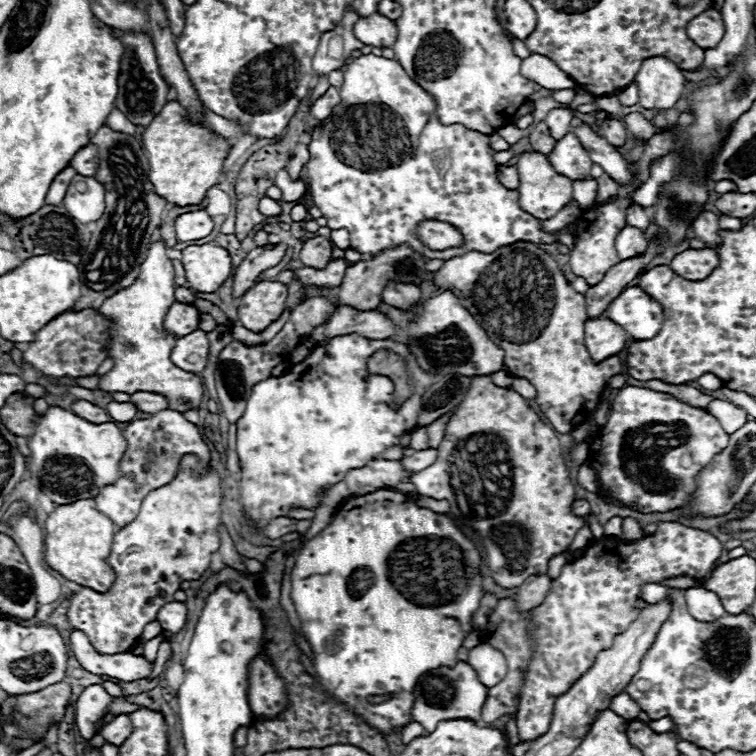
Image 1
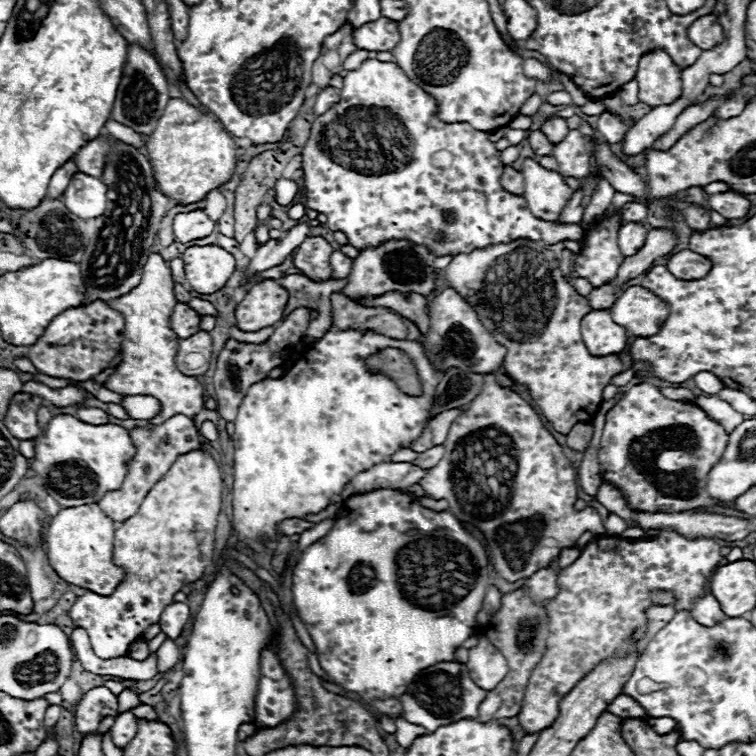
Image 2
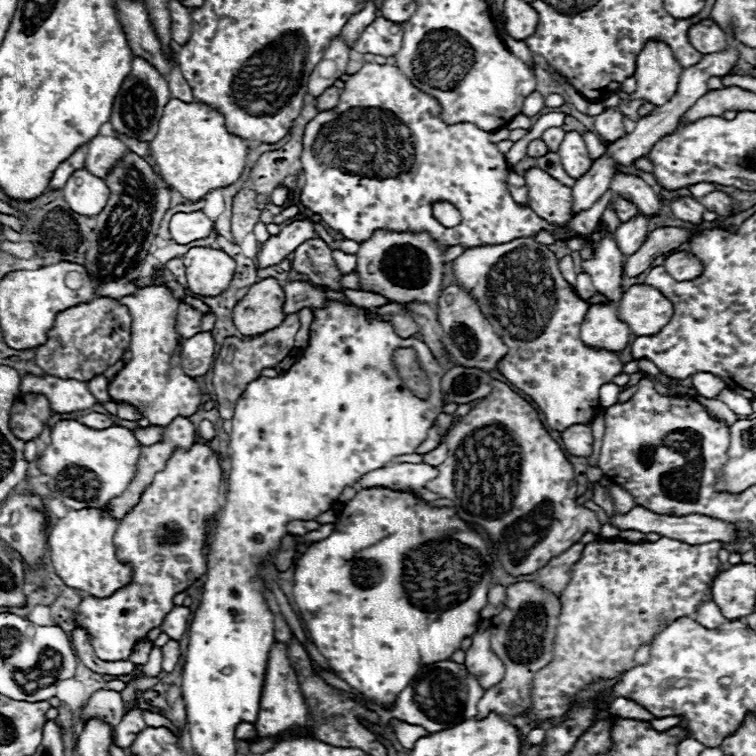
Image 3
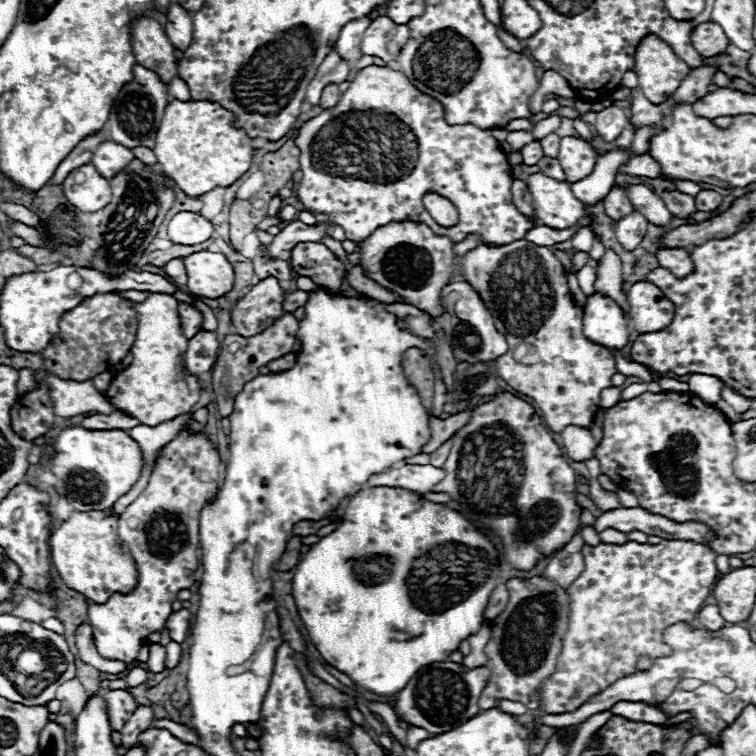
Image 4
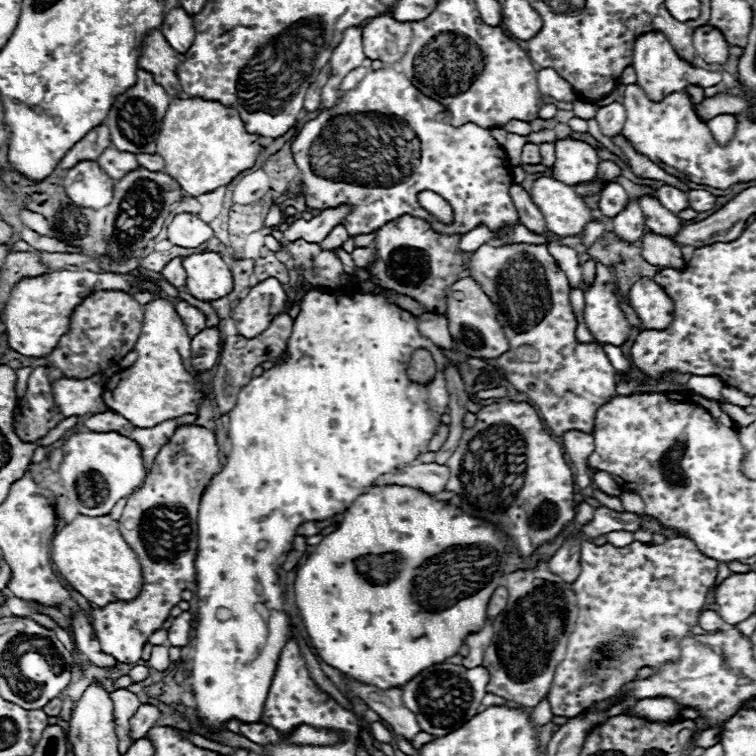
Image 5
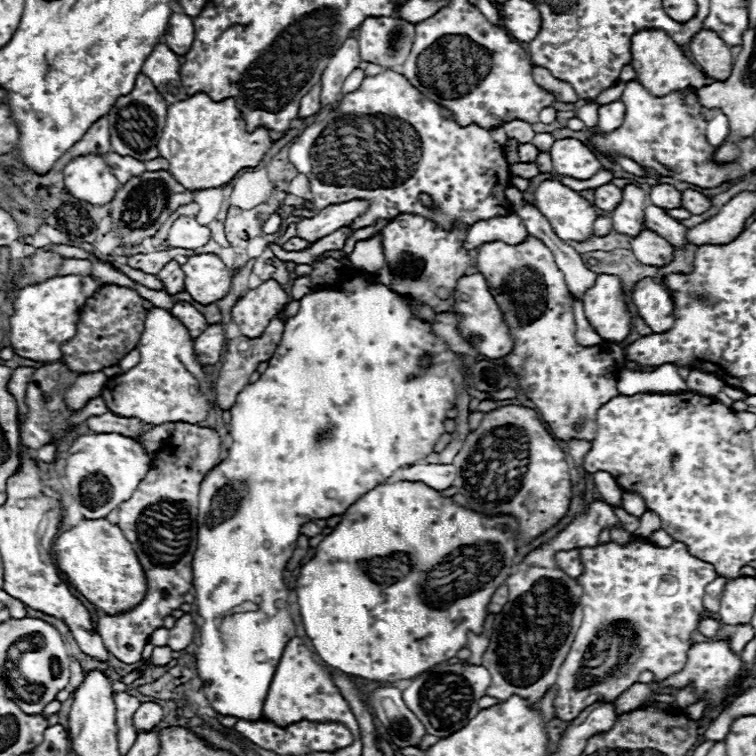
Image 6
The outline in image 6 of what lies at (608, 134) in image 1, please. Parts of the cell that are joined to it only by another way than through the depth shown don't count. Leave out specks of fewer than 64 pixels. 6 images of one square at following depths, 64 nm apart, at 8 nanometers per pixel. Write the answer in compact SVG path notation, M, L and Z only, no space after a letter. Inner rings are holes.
M620 100L600 106L598 108L598 128L602 132L612 132L612 130L620 128L624 122L624 112L626 112L626 108Z

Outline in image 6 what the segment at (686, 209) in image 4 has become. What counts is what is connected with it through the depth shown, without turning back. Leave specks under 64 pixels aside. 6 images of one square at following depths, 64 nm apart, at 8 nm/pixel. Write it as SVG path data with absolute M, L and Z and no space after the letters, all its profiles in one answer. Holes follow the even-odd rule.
M658 184L658 186L652 186L648 198L654 206L658 208L680 208L680 194L674 186L668 186L668 184Z

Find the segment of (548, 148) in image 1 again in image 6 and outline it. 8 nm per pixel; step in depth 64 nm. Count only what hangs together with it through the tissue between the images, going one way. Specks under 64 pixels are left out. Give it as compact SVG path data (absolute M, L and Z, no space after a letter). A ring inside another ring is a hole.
M520 144L518 146L518 160L520 162L534 162L538 158L538 148L534 144Z

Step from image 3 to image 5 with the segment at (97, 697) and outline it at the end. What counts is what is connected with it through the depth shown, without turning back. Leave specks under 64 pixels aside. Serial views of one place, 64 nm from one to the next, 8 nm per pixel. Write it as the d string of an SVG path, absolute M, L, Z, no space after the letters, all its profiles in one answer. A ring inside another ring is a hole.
M126 688L114 690L114 692L110 692L110 696L112 696L112 702L114 702L114 722L116 722L116 734L118 734L118 750L124 754L132 746L132 740L128 736L130 718L136 712L136 708L140 706L140 702L138 702L138 696L128 692Z

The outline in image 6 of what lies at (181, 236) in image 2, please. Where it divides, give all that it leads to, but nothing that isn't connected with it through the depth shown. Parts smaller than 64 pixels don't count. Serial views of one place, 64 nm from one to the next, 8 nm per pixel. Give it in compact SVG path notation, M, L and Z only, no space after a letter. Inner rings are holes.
M180 216L168 232L168 244L174 248L202 248L210 240L210 230L196 222L194 216Z

